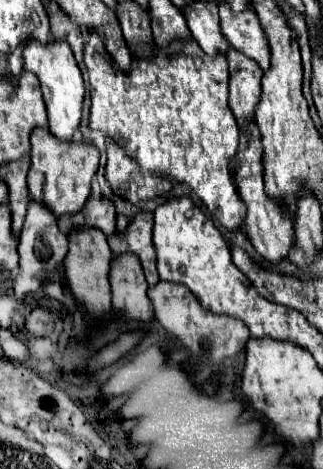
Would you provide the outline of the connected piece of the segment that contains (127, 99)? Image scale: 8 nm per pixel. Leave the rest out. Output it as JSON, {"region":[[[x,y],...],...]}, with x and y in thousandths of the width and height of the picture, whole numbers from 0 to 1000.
{"region":[[[294,66],[269,70],[263,139],[276,147],[282,177],[276,271],[288,279],[313,279],[331,296],[362,305],[381,322],[399,326],[399,335],[418,348],[430,348],[437,360],[461,365],[467,373],[498,373],[523,386],[585,394],[598,412],[635,433],[666,471],[678,471],[709,493],[734,493],[759,475],[765,441],[746,429],[721,369],[703,356],[709,339],[728,335],[740,318],[740,271],[721,254],[721,241],[709,237],[703,126],[647,126],[647,117],[635,117],[604,87],[573,96],[548,92],[548,100],[523,100],[523,109],[498,109],[492,100],[480,104],[480,126],[418,126],[406,156],[387,160],[337,126],[337,113],[325,109],[313,79]]]}

